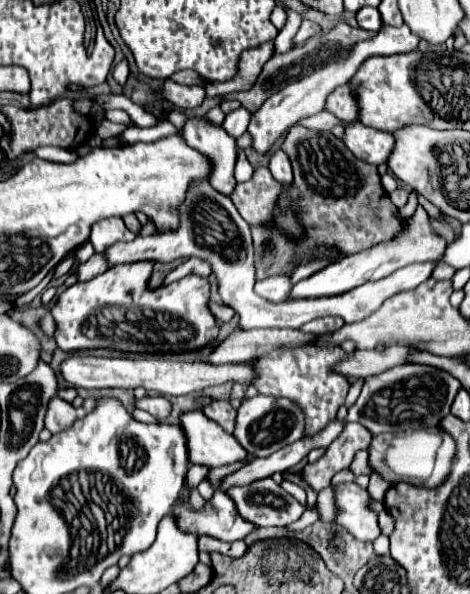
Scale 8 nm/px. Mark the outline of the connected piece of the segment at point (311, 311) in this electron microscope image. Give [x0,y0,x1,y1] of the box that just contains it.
[105,180,439,328]

